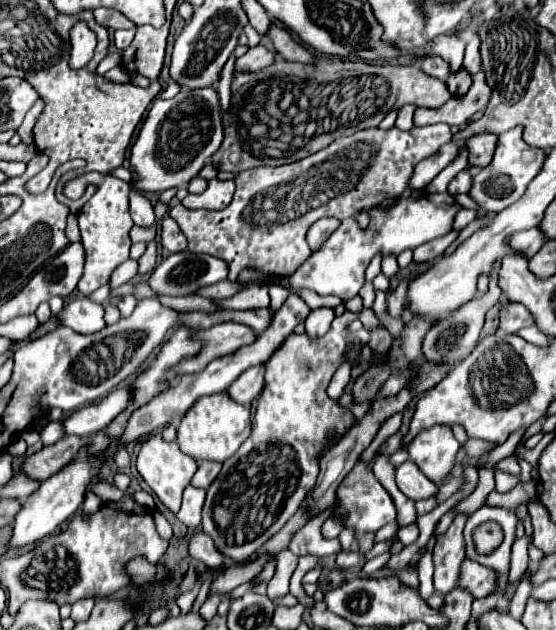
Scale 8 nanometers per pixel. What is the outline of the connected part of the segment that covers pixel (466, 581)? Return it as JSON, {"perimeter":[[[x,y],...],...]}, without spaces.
{"perimeter":[[[465,559],[465,563],[461,563],[461,579],[457,581],[457,587],[467,587],[473,597],[487,597],[497,589],[497,579],[491,569]]]}

